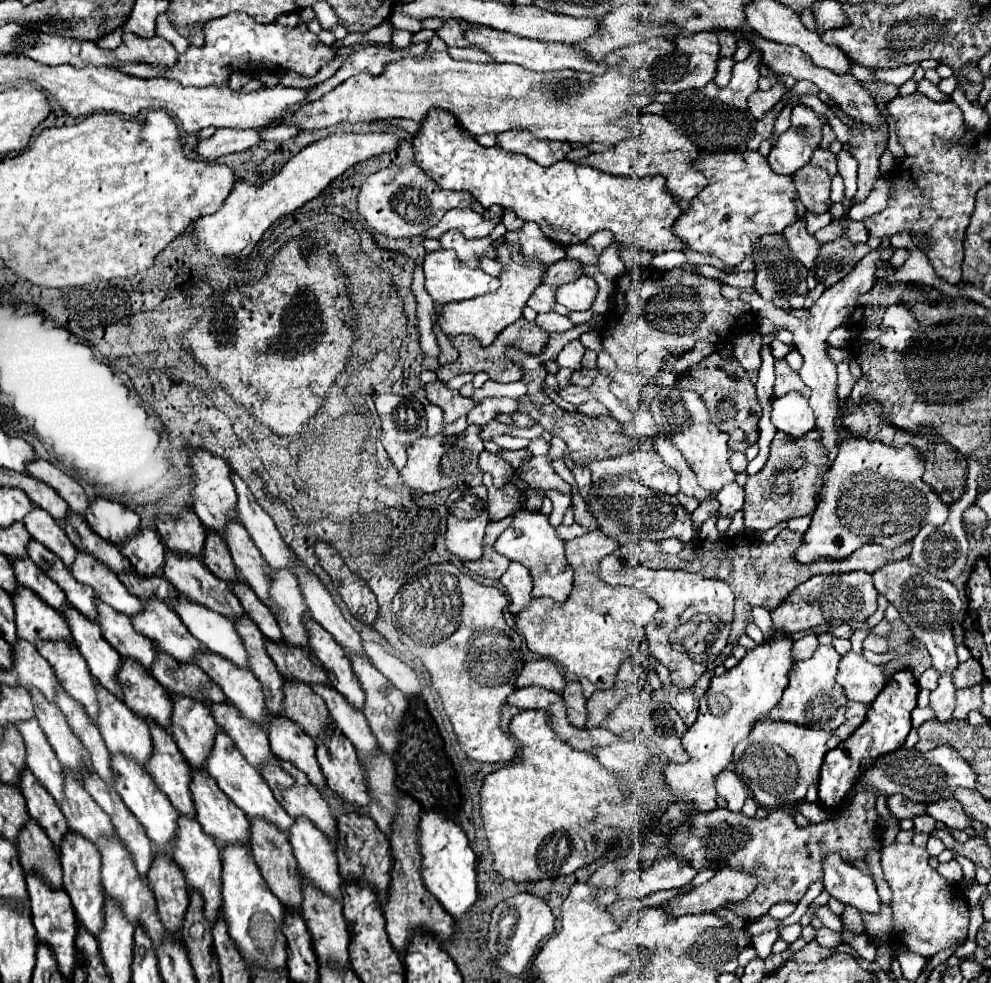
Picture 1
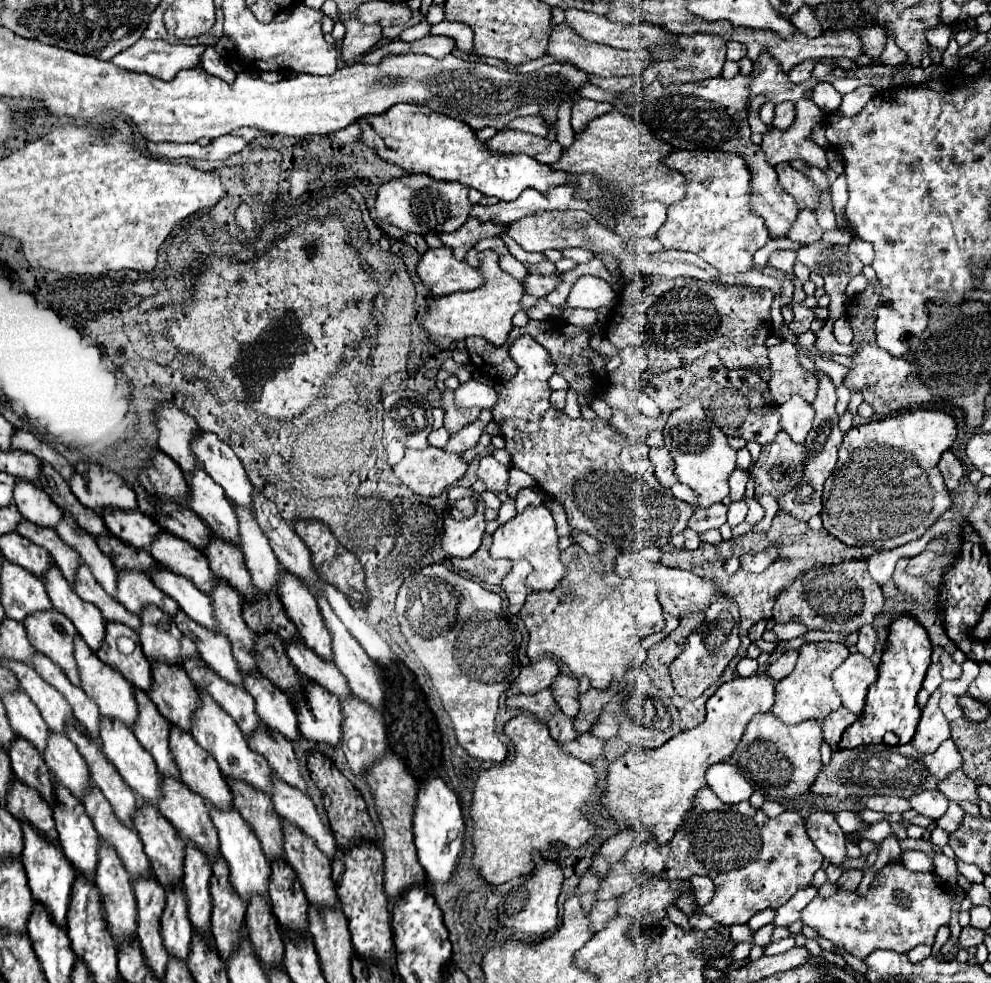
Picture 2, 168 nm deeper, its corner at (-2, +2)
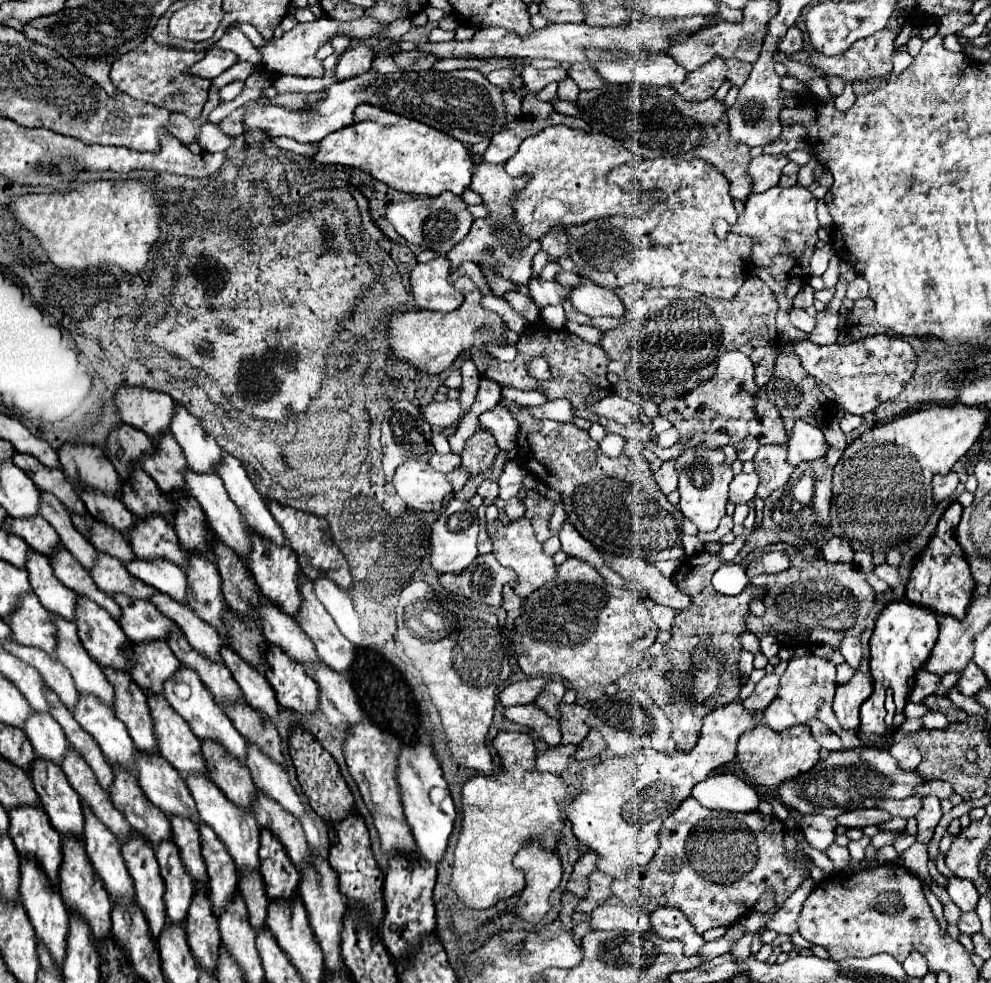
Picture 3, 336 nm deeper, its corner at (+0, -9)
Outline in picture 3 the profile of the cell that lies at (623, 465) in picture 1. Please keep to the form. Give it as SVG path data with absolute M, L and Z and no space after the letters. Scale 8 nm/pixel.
M663 461L663 465L653 473L657 485L661 487L661 491L665 495L669 495L671 491L677 489L677 483L679 483L679 475L677 475L677 469L675 469L675 463L673 461Z

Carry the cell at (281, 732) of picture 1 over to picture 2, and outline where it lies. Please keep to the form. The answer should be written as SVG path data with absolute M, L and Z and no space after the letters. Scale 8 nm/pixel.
M245 676L245 690L255 698L259 708L259 718L269 726L269 730L285 736L291 742L301 738L297 712L293 704L275 688L265 676Z

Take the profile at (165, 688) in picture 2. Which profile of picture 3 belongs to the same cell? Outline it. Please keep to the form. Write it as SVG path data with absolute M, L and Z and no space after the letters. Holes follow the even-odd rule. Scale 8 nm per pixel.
M165 641L129 643L131 677L145 693L163 693L163 681L173 677L181 663ZM139 645L139 647L137 647Z

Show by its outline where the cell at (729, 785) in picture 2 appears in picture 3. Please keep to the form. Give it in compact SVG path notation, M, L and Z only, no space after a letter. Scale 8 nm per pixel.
M711 775L693 787L695 797L703 807L713 811L757 811L759 795L737 775Z

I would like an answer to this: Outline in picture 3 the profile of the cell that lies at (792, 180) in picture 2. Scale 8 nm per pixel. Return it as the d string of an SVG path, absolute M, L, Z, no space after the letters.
M771 187L765 193L751 193L745 201L745 209L739 215L735 225L727 221L717 221L713 233L719 239L727 235L745 235L753 241L751 247L751 263L755 269L769 269L773 279L787 285L793 279L809 279L809 259L815 251L817 243L817 215L815 215L817 199L811 195L807 187Z

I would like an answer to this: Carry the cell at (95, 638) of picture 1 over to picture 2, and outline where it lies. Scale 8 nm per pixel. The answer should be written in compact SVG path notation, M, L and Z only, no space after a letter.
M55 566L45 576L45 588L53 602L53 608L65 614L75 624L87 646L97 652L105 638L105 620L101 612L93 604L81 600L75 590L63 580L63 576L59 576L59 570Z

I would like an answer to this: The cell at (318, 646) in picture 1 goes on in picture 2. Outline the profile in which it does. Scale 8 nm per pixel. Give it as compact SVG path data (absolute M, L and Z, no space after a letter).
M283 572L283 584L279 586L279 598L291 622L299 628L301 640L311 648L321 660L331 662L331 634L323 624L321 610L317 606L315 596L301 580Z

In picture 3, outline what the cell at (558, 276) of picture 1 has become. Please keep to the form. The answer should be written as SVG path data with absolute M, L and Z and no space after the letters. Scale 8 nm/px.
M507 291L503 299L505 299L519 315L523 315L529 323L535 323L535 321L539 319L541 309L533 303L533 299L531 299L527 293L521 293L521 291Z

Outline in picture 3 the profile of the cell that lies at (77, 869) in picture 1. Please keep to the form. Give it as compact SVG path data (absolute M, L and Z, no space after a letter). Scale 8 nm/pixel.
M37 757L29 773L33 779L35 791L41 799L41 805L49 815L53 827L61 835L81 837L83 833L81 799L65 779L65 773L61 771L61 767Z

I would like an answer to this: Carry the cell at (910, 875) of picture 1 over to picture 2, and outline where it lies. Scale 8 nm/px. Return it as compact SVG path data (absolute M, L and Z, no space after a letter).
M901 862L887 864L881 870L881 876L883 876L881 888L879 890L869 890L863 898L857 898L855 892L837 892L829 898L815 896L805 906L805 914L801 912L801 920L805 920L803 924L819 930L819 934L823 938L839 944L841 948L845 948L847 952L851 952L857 958L867 958L877 948L889 948L889 950L895 950L895 952L909 952L911 948L915 948L919 944L933 946L937 930L941 926L947 926L949 920L951 920L951 904L953 904L951 892L941 882L935 882L933 874L911 872Z

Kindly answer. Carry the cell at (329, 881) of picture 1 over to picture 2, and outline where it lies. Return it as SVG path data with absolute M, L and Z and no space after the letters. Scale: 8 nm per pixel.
M275 776L275 796L273 796L273 804L277 814L291 822L293 826L297 826L303 834L307 834L309 838L315 840L317 848L333 860L335 856L335 838L333 832L321 822L313 802L309 796L303 796L303 792L299 792L297 788L291 788L289 784L279 782L279 778Z

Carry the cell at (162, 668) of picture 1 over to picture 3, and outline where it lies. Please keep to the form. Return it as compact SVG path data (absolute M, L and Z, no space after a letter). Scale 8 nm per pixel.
M115 593L113 599L121 607L119 625L133 643L167 639L167 633L175 627L175 623L161 615L161 611L147 599L133 599L121 593Z

